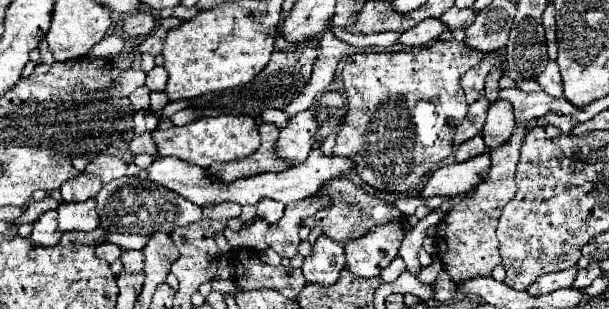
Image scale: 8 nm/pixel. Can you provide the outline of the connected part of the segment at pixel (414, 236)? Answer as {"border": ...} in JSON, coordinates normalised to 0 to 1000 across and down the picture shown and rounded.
{"border":[[[724,680],[709,683],[667,757],[667,770],[657,796],[657,828],[663,835],[663,848],[677,887],[686,887],[693,867],[686,848],[686,809],[693,803],[693,783],[700,770],[700,744],[706,731],[719,728],[724,718],[724,699]]]}

